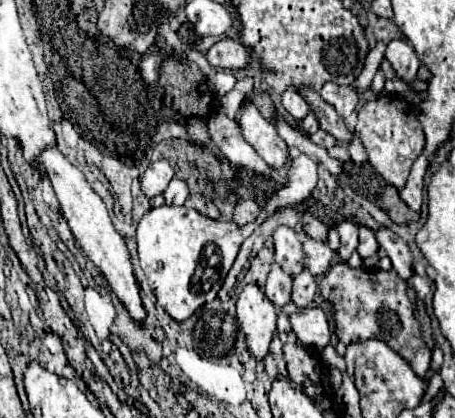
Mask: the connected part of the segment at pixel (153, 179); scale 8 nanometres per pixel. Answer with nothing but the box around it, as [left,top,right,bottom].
[141,159,175,197]

